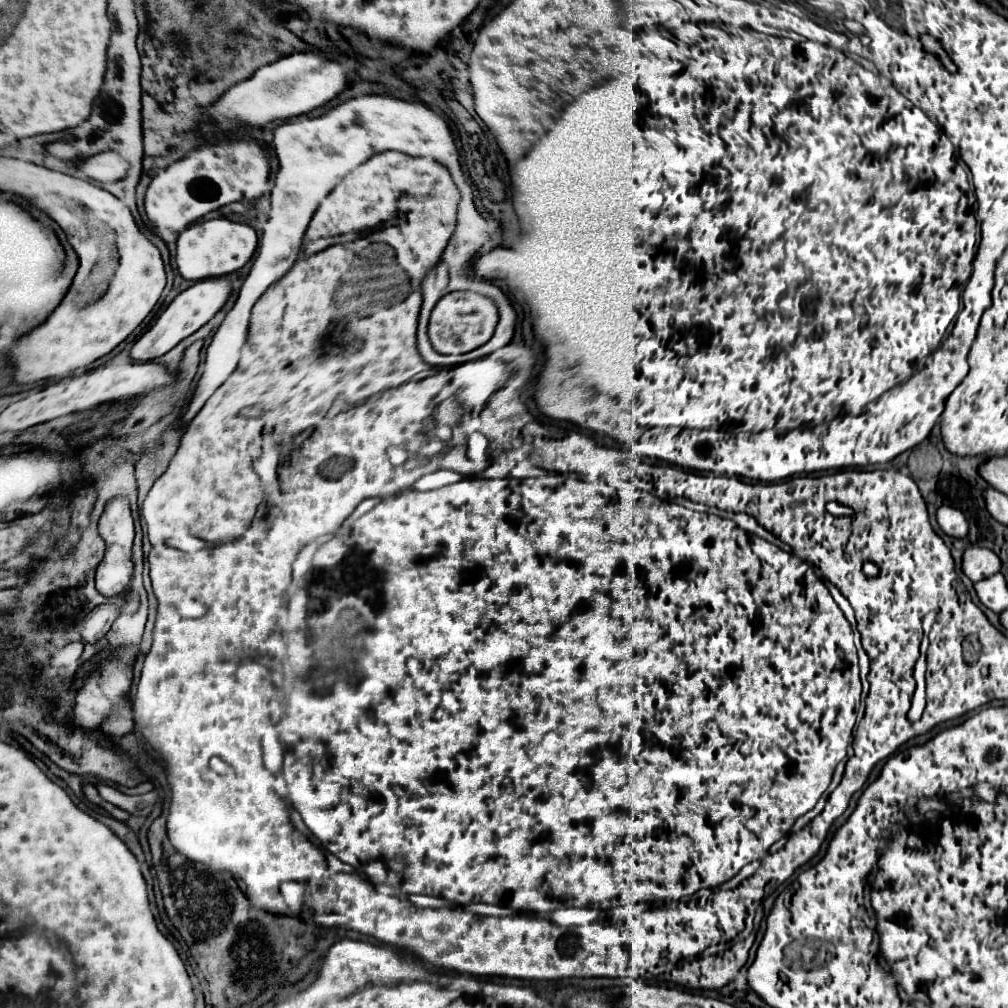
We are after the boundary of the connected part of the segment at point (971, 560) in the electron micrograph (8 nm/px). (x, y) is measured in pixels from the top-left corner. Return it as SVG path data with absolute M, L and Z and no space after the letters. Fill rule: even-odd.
M972 546L964 552L964 564L962 564L964 574L972 582L980 582L984 578L990 578L1002 570L1002 560L998 558L996 552L990 548L980 548Z

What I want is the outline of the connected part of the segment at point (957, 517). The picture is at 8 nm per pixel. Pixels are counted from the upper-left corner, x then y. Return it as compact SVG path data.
M940 506L936 512L936 520L948 536L954 536L954 538L966 538L968 536L970 524L968 524L966 516L962 512L958 512L956 508Z

